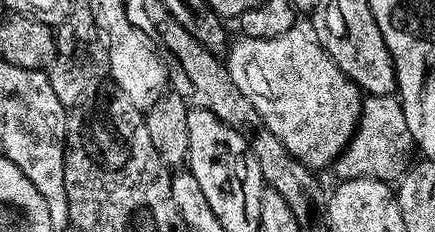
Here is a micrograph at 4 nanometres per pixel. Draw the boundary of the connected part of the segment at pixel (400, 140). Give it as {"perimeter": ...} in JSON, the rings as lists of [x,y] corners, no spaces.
{"perimeter":[[[367,95],[359,114],[359,124],[346,149],[333,164],[336,180],[380,179],[382,183],[394,184],[403,178],[412,166],[411,154],[417,148],[405,122],[403,105],[395,95]]]}

